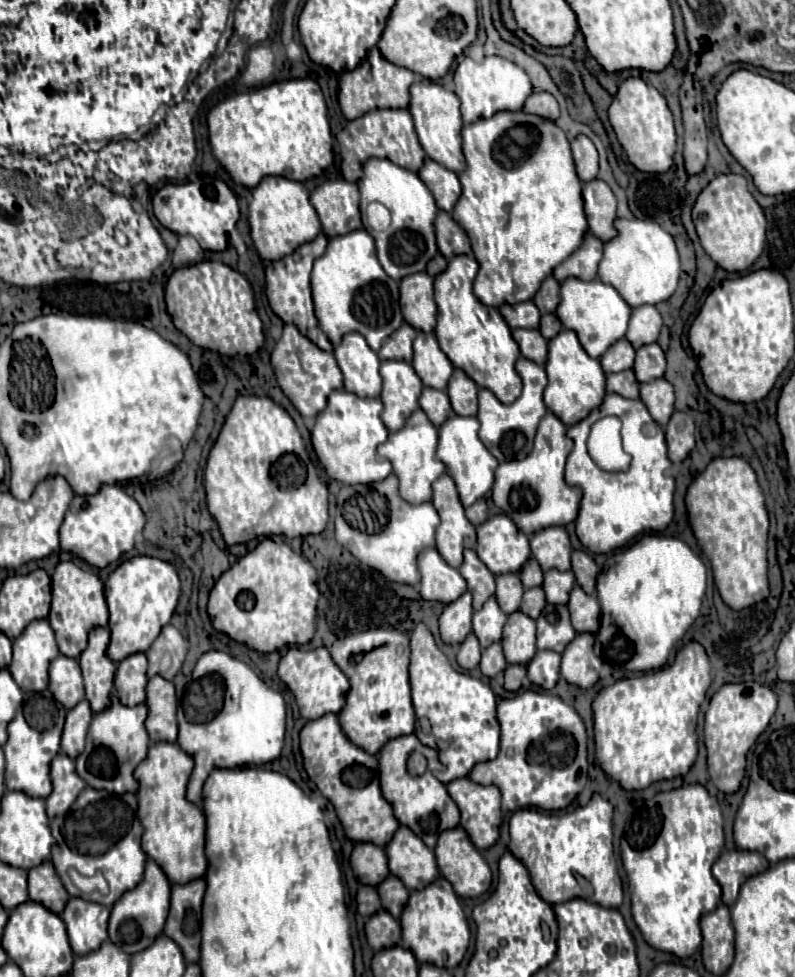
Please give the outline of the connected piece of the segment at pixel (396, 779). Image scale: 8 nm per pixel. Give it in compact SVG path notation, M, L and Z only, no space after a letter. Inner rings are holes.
M412 733L412 735L402 735L398 739L390 739L390 743L386 743L386 747L382 747L382 751L378 753L378 763L380 763L382 795L386 795L386 801L394 807L394 817L400 821L400 825L410 827L414 835L418 835L430 849L434 849L438 835L446 829L458 827L460 823L460 811L456 803L450 799L446 785L440 783L434 775L442 767L438 759L438 751L422 745L420 739ZM412 751L418 751L428 759L428 769L422 777L412 777L406 769L408 755Z

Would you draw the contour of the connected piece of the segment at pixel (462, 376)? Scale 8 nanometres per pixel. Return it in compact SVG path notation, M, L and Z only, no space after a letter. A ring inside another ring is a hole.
M454 369L454 375L450 377L450 383L446 389L448 389L450 405L458 415L476 415L478 385L462 369Z

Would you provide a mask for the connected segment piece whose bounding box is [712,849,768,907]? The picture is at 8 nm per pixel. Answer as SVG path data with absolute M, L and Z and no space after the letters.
M732 849L722 851L722 855L716 859L712 867L714 879L722 887L722 903L732 905L738 897L740 885L756 875L768 869L768 861L764 855L758 855L756 851L744 851L744 849Z

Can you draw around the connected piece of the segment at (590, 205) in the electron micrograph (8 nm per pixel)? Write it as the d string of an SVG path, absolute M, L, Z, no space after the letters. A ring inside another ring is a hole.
M592 179L582 187L584 197L584 213L588 219L588 229L602 241L610 241L616 235L614 219L616 219L616 197L610 187L600 181Z

